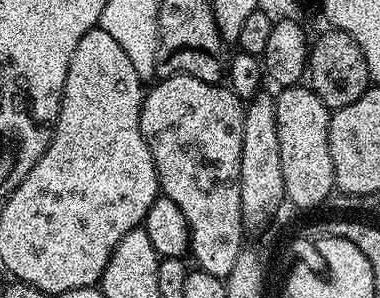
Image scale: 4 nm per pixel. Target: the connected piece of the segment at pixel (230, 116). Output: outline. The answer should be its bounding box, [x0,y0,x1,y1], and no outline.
[141,76,247,278]

